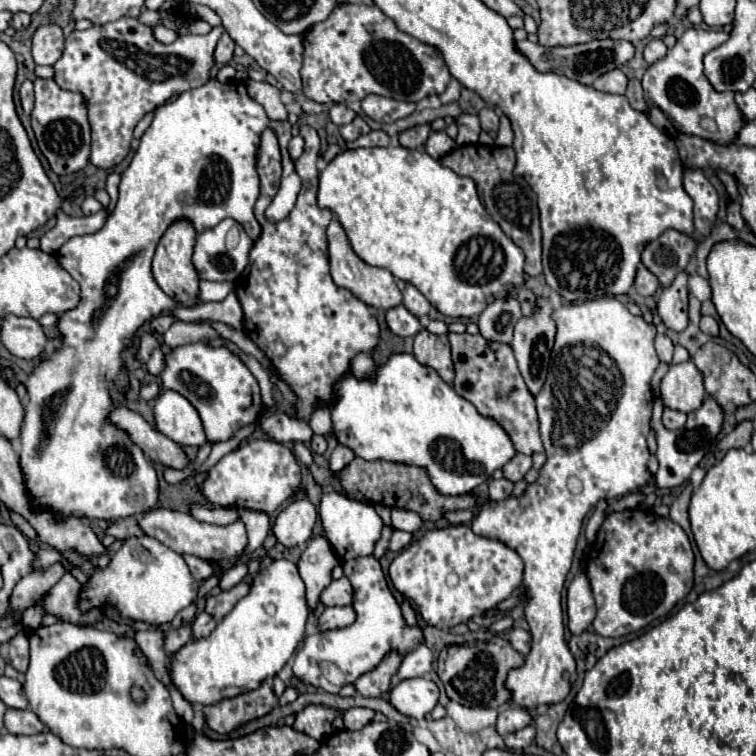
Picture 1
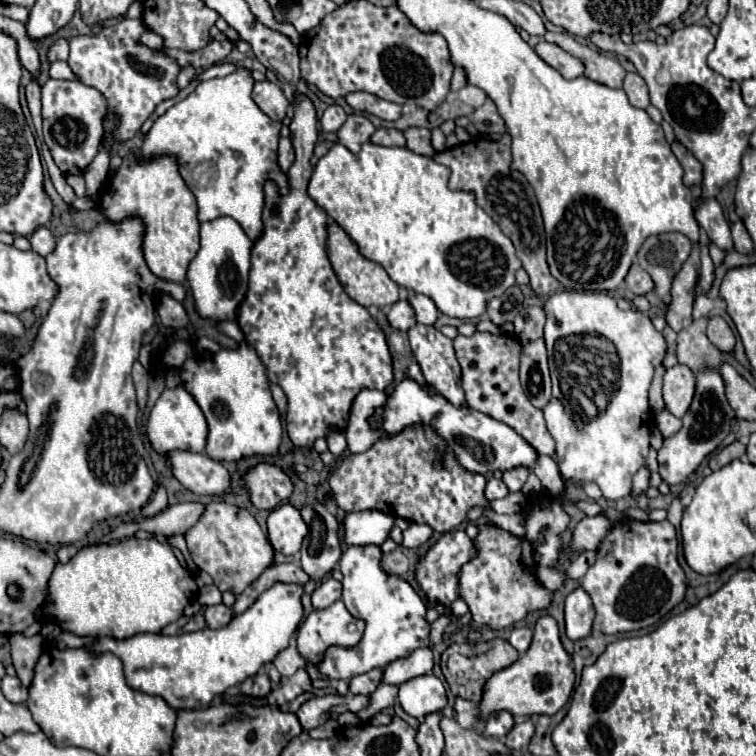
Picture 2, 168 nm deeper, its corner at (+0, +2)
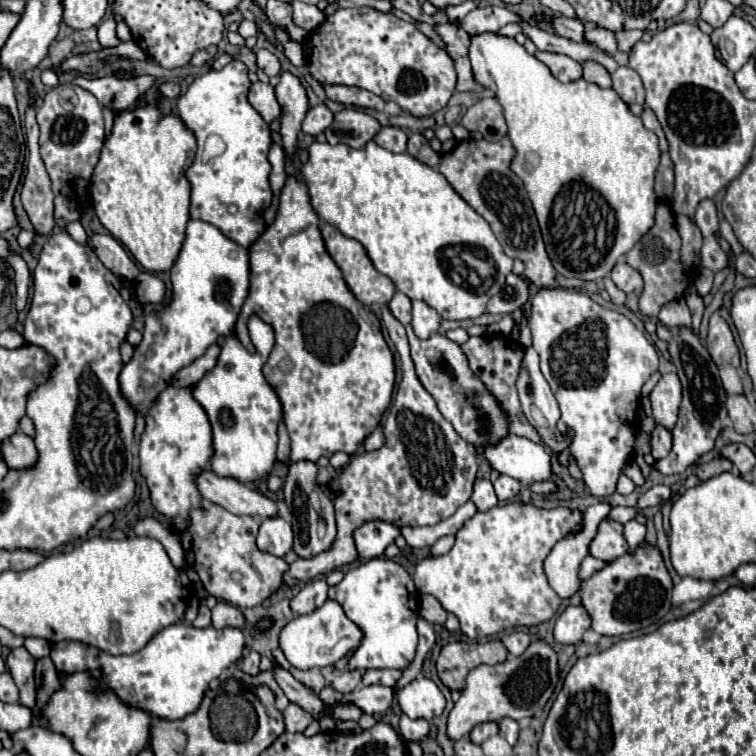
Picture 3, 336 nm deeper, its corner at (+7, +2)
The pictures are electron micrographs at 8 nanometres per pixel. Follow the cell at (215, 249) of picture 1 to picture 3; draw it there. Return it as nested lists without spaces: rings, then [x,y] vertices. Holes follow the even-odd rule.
[[[189,219],[185,241],[171,271],[173,299],[161,309],[145,317],[143,339],[135,347],[129,363],[119,373],[119,389],[135,413],[147,415],[155,399],[169,387],[173,375],[205,355],[221,335],[231,335],[237,315],[249,291],[249,253],[225,237],[215,225]]]

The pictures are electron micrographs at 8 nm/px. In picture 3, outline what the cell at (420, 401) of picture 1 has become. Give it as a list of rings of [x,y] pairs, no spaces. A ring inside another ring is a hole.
[[[509,435],[499,445],[481,451],[481,457],[489,461],[489,465],[499,473],[513,477],[527,487],[539,481],[547,481],[553,475],[551,455],[541,443],[533,443],[525,437]]]

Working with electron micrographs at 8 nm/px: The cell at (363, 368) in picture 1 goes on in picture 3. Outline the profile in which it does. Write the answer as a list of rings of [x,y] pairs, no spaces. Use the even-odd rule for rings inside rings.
[[[377,427],[377,431],[373,431],[367,439],[365,439],[365,451],[377,451],[381,449],[385,443],[385,437],[383,437],[383,429]]]

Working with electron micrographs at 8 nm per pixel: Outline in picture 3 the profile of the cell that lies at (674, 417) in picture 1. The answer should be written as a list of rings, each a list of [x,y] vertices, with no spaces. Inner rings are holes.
[[[657,427],[653,431],[653,449],[651,449],[651,455],[655,461],[667,457],[671,451],[671,433],[663,427]]]

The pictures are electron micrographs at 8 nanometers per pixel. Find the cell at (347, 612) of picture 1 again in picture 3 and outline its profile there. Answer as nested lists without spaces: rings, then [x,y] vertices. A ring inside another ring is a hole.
[[[327,599],[317,611],[311,615],[299,615],[293,621],[289,621],[279,635],[279,647],[283,649],[287,661],[297,669],[311,669],[311,667],[325,667],[335,665],[339,659],[343,659],[351,649],[359,647],[363,639],[363,631],[359,625],[355,625],[341,605],[337,601]]]

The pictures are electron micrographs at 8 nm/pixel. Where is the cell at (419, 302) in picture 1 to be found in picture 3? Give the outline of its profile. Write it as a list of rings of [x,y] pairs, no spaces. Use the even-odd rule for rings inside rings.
[[[413,301],[413,331],[419,339],[429,339],[433,333],[437,333],[441,325],[441,317],[435,309],[431,309],[423,301]]]

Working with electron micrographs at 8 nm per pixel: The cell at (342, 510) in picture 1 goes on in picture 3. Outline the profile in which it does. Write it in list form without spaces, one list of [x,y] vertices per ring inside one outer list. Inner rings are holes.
[[[373,521],[365,523],[355,531],[355,543],[361,559],[373,559],[383,557],[383,551],[401,535],[399,527],[385,523],[385,521]]]

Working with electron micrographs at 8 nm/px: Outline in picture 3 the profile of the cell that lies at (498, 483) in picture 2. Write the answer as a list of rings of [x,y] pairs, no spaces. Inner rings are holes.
[[[477,479],[475,481],[471,501],[477,505],[477,511],[489,511],[495,505],[499,505],[499,501],[495,497],[495,491],[493,491],[493,485],[491,485],[489,479]]]

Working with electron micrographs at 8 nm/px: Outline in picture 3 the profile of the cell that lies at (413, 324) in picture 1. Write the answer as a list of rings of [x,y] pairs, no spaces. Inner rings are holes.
[[[395,293],[393,299],[389,301],[389,309],[391,313],[403,323],[403,325],[409,325],[411,323],[411,299],[403,293]]]

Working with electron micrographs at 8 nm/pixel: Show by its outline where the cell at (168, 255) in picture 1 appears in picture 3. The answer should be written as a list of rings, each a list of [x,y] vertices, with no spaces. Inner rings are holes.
[[[157,101],[115,113],[111,135],[91,179],[93,209],[109,233],[119,239],[147,271],[173,267],[189,221],[191,185],[185,171],[195,159],[193,131],[177,115],[163,115]]]

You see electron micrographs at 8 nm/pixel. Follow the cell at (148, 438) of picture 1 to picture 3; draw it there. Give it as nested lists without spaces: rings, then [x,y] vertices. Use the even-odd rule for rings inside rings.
[[[205,469],[197,477],[197,487],[203,499],[221,505],[223,509],[235,515],[251,515],[251,517],[275,517],[279,513],[277,503],[247,485],[235,479],[223,479],[213,475],[211,469]]]

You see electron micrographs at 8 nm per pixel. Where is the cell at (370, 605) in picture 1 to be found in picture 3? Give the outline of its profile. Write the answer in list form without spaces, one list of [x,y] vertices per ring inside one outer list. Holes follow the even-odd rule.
[[[369,559],[345,571],[339,585],[329,587],[329,599],[337,601],[345,615],[363,631],[365,639],[349,661],[349,669],[399,669],[405,671],[417,647],[417,599],[411,575],[391,559]]]

